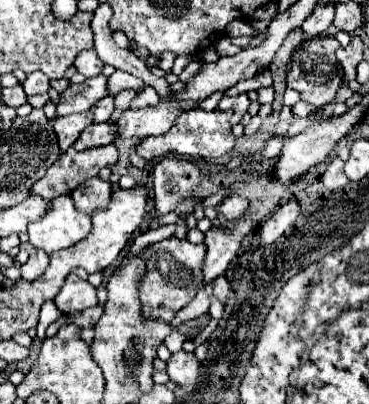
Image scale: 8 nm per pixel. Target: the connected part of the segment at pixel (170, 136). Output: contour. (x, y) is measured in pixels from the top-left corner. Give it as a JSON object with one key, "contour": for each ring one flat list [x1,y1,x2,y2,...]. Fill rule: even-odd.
{"contour":[[191,109,187,113,183,113,179,117,179,121,171,127,171,131,167,131,165,135,151,135,145,137,139,145,137,145,137,153,139,157,153,161,153,159,163,159,163,157,203,157,203,159,211,159,211,157,223,157,227,155,231,149,235,147,235,135,231,131,231,123,229,123,229,113,227,111,203,111,203,109]]}

